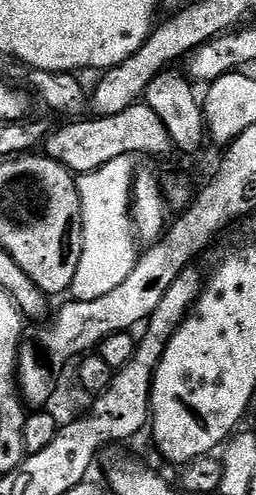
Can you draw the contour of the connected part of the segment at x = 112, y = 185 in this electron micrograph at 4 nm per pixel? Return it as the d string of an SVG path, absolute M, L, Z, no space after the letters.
M124 156L77 177L82 208L82 250L80 266L73 278L71 293L76 300L90 301L115 290L132 274L140 255L133 223L135 161Z

